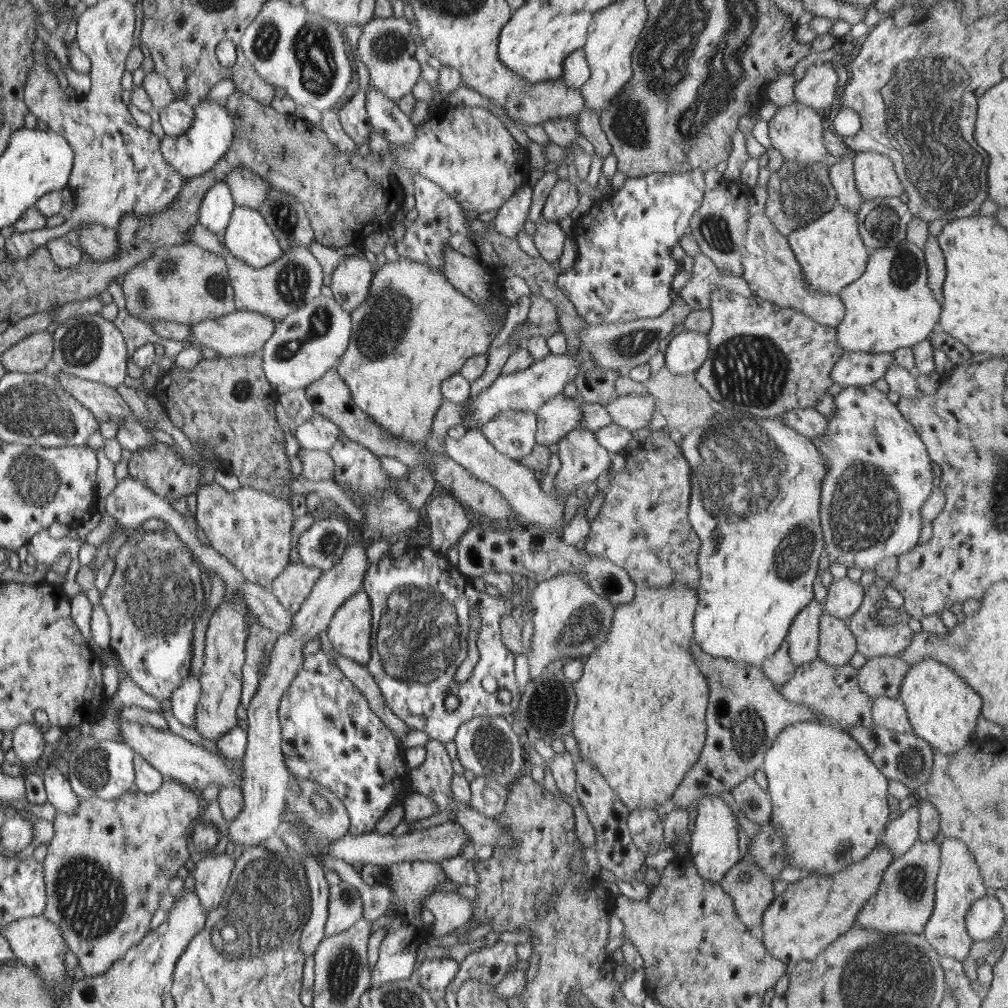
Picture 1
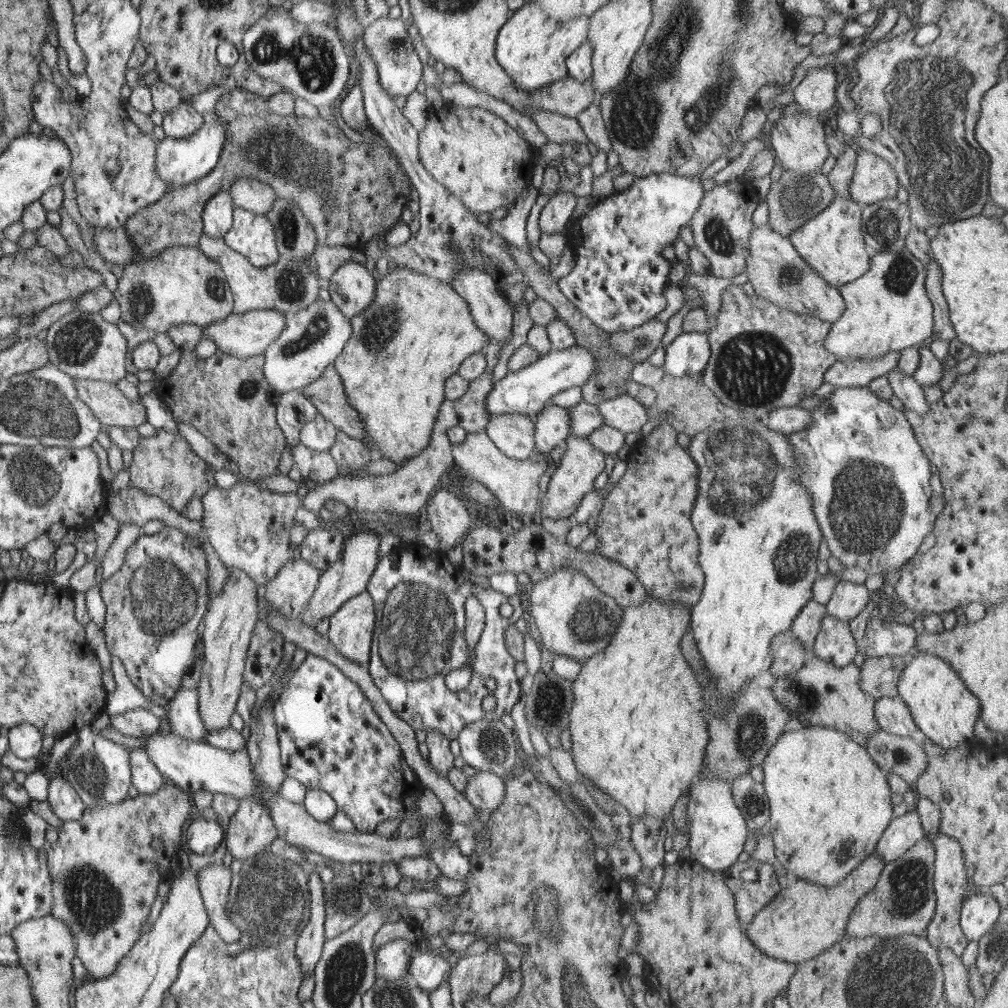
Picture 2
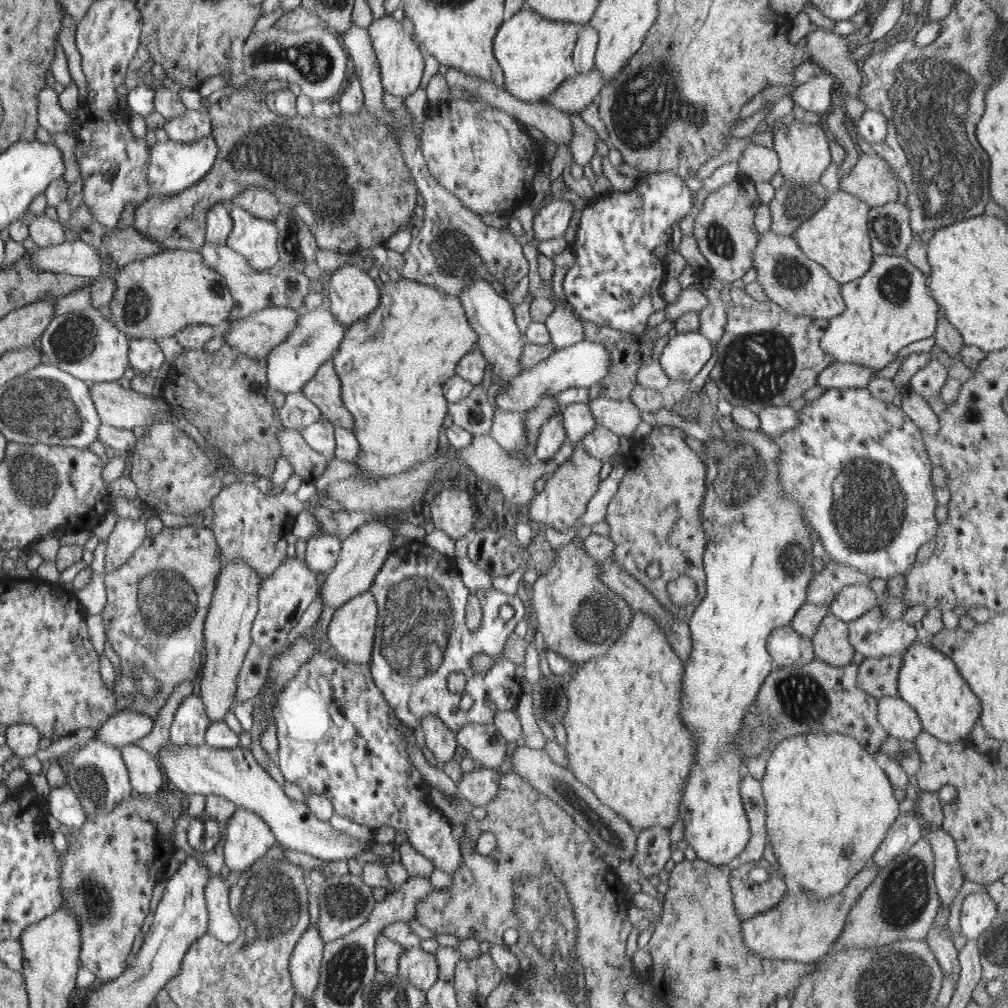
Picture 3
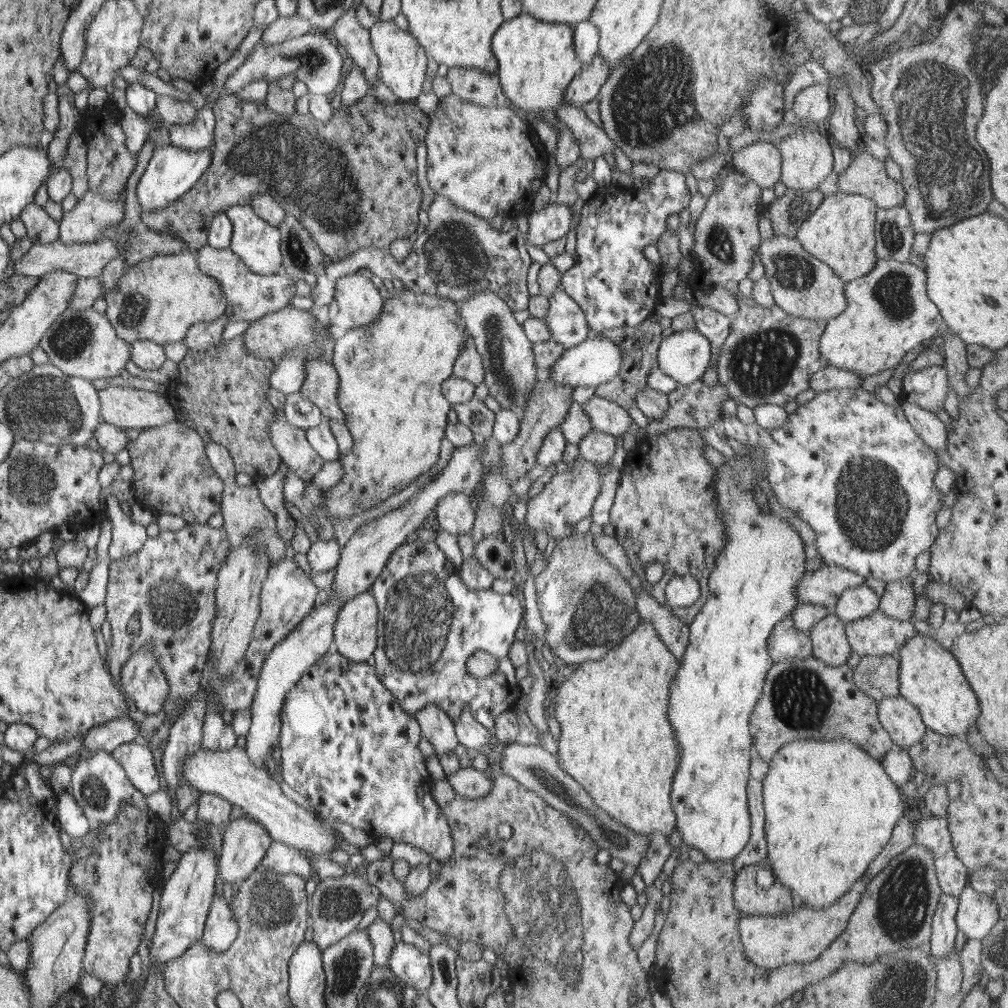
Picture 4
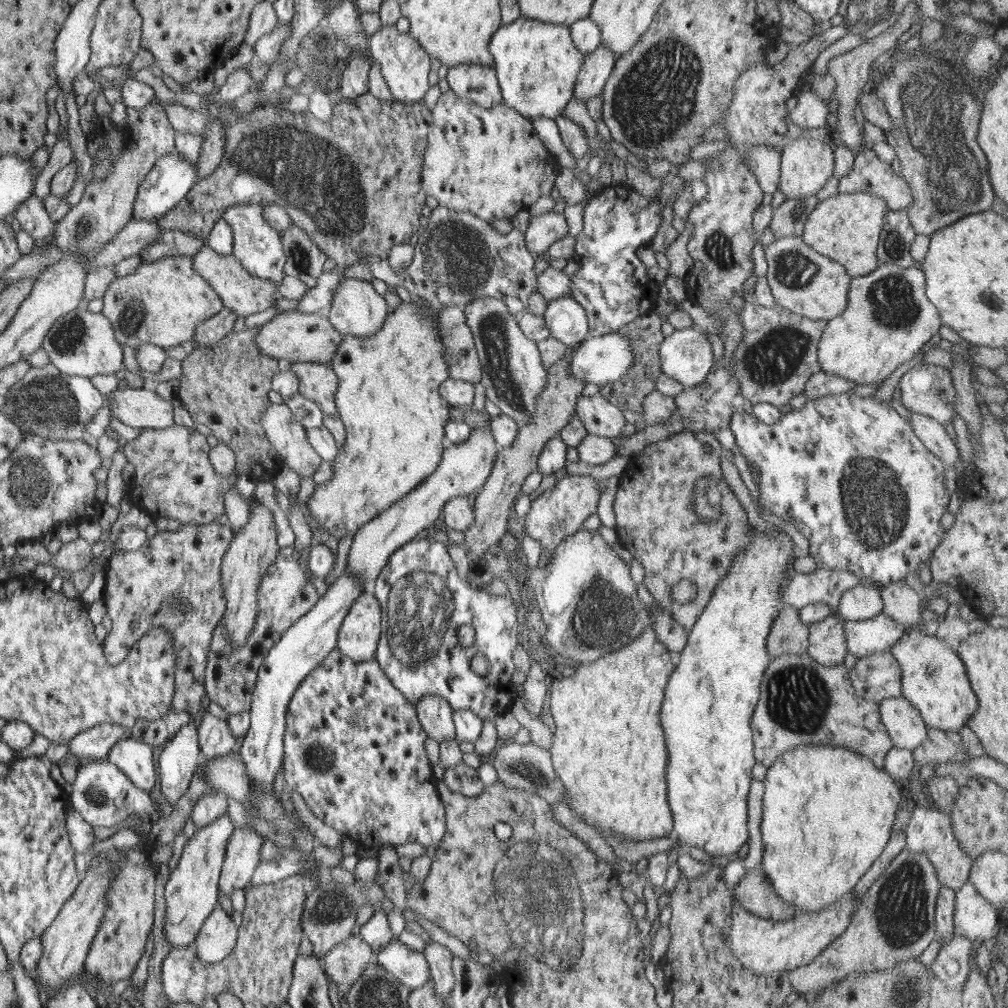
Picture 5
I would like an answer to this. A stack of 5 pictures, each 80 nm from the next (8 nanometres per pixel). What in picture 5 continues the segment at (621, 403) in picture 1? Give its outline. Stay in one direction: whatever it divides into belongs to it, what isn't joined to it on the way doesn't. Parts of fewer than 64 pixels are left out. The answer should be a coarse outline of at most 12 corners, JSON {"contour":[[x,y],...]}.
{"contour":[[599,392],[579,395],[574,412],[587,435],[612,439],[626,422]]}

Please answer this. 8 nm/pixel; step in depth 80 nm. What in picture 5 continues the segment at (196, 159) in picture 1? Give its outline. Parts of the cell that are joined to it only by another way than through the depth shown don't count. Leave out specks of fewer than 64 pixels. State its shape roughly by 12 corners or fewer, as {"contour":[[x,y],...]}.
{"contour":[[164,154],[139,183],[134,219],[155,222],[185,198],[196,161]]}

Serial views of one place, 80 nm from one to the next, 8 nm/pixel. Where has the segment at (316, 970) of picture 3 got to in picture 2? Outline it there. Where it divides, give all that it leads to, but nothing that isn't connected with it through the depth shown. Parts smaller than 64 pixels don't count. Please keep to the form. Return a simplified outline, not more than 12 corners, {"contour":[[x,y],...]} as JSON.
{"contour":[[309,866],[311,917],[294,952],[303,977],[313,976],[325,944],[323,883]]}

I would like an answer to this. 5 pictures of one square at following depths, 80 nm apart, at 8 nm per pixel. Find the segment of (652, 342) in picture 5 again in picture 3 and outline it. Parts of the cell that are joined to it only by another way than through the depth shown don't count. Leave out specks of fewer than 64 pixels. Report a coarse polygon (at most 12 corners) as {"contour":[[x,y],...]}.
{"contour":[[582,321],[583,339],[610,352],[605,378],[588,387],[588,400],[628,398],[650,350],[637,335]]}

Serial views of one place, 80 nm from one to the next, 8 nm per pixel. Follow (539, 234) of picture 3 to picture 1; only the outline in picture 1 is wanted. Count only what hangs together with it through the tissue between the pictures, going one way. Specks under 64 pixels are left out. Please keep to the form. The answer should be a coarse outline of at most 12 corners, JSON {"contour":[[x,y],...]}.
{"contour":[[573,177],[557,179],[540,219],[559,223],[577,206]]}

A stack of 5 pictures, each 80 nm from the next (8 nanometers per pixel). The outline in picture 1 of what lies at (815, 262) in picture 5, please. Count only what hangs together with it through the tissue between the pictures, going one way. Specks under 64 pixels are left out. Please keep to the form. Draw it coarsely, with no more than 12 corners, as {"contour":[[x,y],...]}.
{"contour":[[754,185],[740,263],[752,295],[816,323],[843,318],[836,294],[804,283]]}

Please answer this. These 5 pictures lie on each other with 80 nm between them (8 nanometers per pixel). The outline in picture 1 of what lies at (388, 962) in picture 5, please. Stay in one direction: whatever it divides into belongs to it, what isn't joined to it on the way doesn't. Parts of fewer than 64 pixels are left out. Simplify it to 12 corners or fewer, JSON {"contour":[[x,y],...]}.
{"contour":[[423,960],[417,980],[428,990],[444,989],[460,965],[455,960]]}

